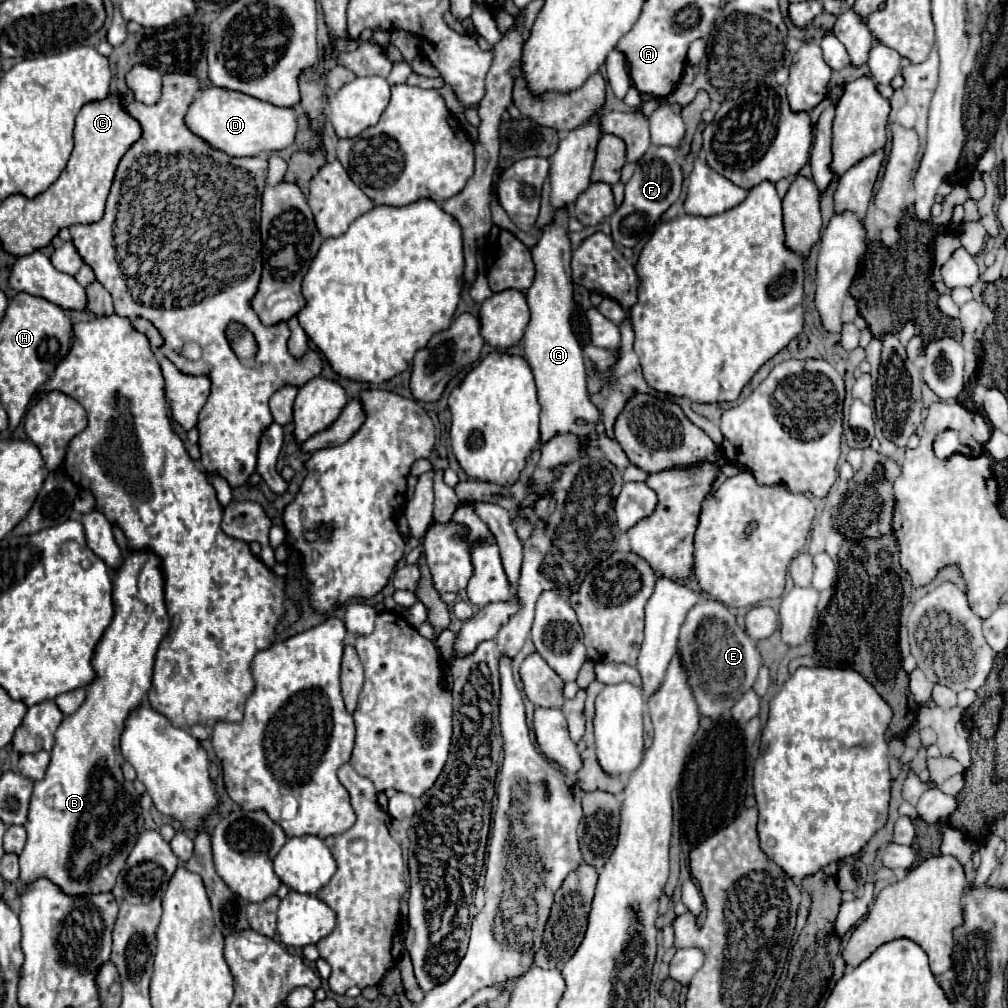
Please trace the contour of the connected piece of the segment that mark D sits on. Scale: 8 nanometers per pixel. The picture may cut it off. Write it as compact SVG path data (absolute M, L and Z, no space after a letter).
M216 86L198 92L184 122L198 138L204 138L204 142L228 156L260 156L276 152L288 148L296 134L296 114L292 108L278 108L258 98Z

